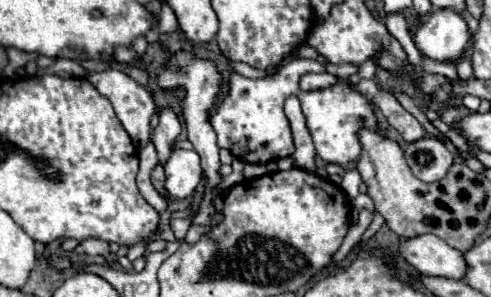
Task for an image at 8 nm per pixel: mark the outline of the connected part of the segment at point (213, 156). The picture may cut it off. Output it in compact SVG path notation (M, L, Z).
M186 53L180 55L172 55L170 57L170 65L164 73L160 73L158 83L166 89L176 89L176 87L184 87L186 89L186 97L182 101L184 107L184 119L186 119L186 129L188 129L188 139L194 145L194 151L200 155L202 161L202 171L206 177L206 185L204 185L204 197L200 201L198 207L198 215L194 215L194 223L196 225L204 225L208 229L214 229L216 225L220 225L220 221L224 221L224 215L216 209L214 199L216 199L216 187L222 181L220 175L220 159L218 159L218 145L216 145L216 133L212 131L210 123L208 123L208 109L214 103L214 95L218 91L220 85L220 75L214 67L212 61L200 61L200 59L192 59Z

